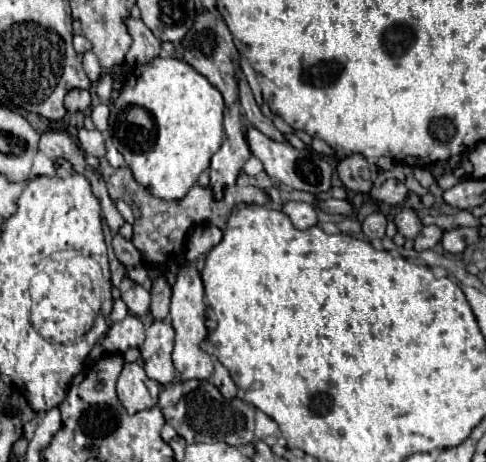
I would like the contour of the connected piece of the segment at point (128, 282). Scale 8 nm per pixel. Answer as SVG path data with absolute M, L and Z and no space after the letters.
M123 278L119 290L121 290L121 300L127 304L131 314L141 318L141 316L145 316L149 312L149 308L151 308L151 294L145 288L135 284L131 278Z

